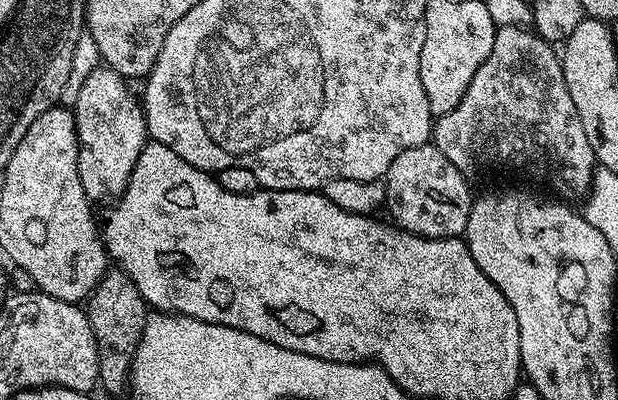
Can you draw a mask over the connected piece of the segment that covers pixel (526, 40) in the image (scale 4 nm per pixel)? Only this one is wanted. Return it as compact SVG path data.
M501 25L488 58L478 68L462 101L433 123L432 143L469 182L495 165L516 170L570 196L585 195L598 166L570 90L566 87L563 61L555 47L521 25Z

